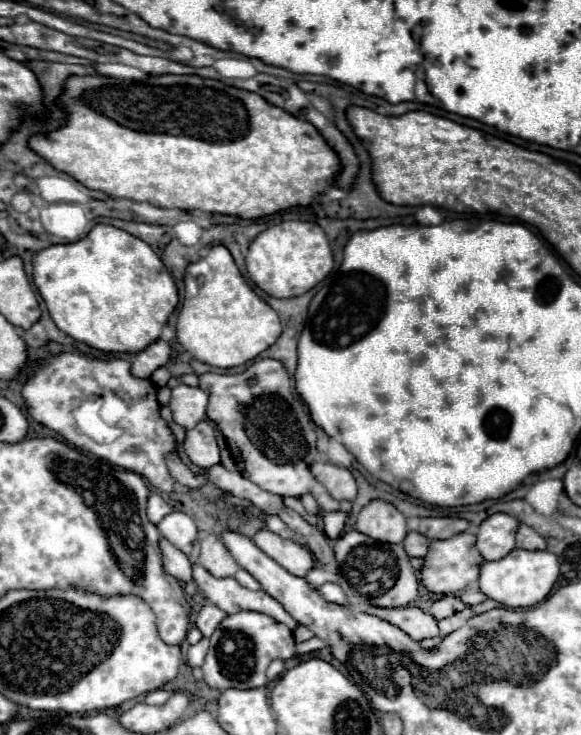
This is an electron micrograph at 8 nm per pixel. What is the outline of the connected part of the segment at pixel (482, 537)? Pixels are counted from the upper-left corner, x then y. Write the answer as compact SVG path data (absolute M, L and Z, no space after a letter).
M507 513L489 515L477 531L477 549L485 561L503 559L515 549L515 533L519 521Z

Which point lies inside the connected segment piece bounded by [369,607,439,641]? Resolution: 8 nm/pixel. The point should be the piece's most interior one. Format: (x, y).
(417, 624)

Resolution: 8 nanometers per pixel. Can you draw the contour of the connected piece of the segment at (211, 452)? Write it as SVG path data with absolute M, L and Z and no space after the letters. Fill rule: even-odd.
M199 421L185 433L185 453L197 467L213 467L219 463L219 447L215 431L207 421Z

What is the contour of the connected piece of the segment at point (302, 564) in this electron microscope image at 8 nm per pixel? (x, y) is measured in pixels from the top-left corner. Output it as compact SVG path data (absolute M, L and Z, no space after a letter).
M259 529L253 541L261 551L265 551L271 559L297 577L305 577L305 573L313 567L313 555L307 547L291 539L283 539L269 529Z

